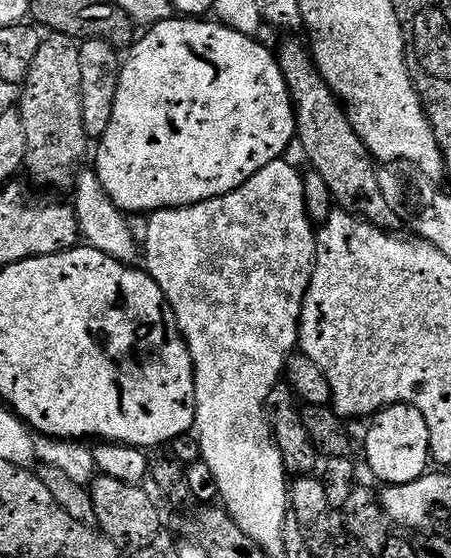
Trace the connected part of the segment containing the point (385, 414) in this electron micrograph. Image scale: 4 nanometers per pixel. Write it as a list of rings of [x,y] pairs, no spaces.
[[[404,404],[386,406],[379,410],[369,423],[364,453],[371,472],[382,481],[382,484],[412,484],[412,480],[427,473],[429,466],[426,465],[431,465],[432,462],[428,424],[424,416],[420,416],[420,412],[414,406]]]

